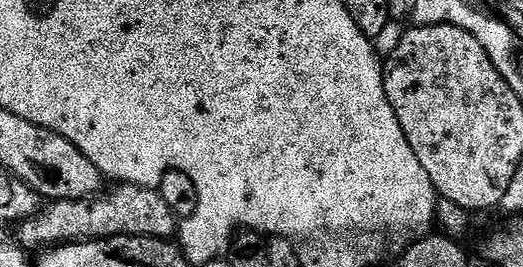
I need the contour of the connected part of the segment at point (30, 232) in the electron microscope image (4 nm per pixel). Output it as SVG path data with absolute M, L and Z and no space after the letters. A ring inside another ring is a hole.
M132 183L112 187L115 188L112 189L111 195L104 194L102 197L90 199L61 199L44 206L39 214L18 224L18 242L27 249L50 249L65 243L112 239L118 235L146 235L153 239L166 240L172 238L177 220L173 209L165 205L158 190L138 187Z

